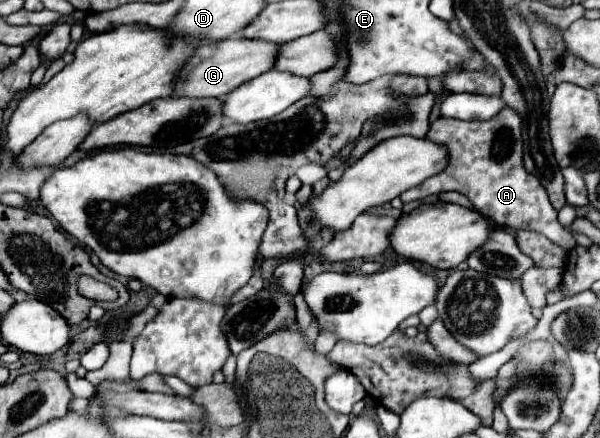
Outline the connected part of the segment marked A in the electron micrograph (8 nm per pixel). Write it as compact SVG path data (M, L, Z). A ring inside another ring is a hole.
M504 106L488 122L462 122L454 118L434 120L426 138L448 150L448 166L442 172L426 178L422 184L406 190L400 200L422 200L430 194L454 190L468 196L468 200L472 200L472 204L482 216L496 220L500 226L530 228L544 234L552 242L564 246L566 250L574 248L576 242L572 234L556 220L556 210L552 208L540 180L536 180L522 164L520 132L520 114L510 106Z

